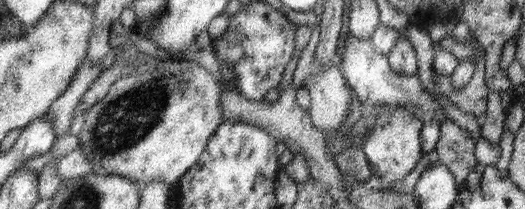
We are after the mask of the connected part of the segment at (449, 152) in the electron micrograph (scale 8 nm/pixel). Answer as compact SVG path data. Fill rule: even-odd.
M447 119L441 123L441 137L435 152L439 164L451 169L457 180L458 188L463 191L465 181L479 164L476 152L477 142L470 133L458 123Z

